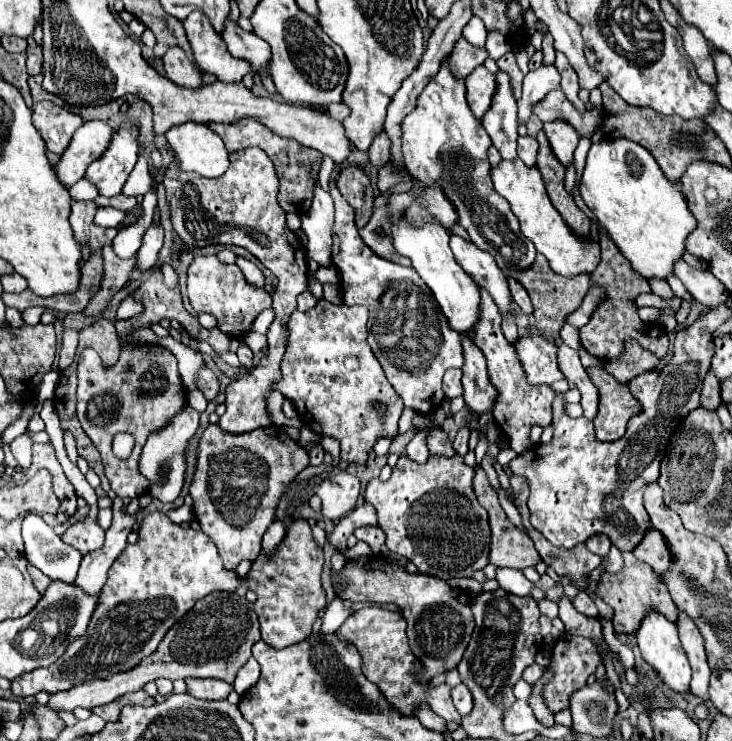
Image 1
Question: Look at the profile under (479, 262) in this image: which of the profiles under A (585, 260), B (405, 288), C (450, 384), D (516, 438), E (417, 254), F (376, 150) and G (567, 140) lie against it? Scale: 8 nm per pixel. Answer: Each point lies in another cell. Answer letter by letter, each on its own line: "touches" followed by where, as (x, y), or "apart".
A: apart
B: apart
C: apart
D: touches (491, 299)
E: touches (460, 264)
F: apart
G: apart

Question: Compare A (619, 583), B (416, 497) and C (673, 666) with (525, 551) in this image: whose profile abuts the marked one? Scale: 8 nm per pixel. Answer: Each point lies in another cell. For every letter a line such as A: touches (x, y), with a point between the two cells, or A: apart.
A: apart
B: touches (485, 510)
C: apart

